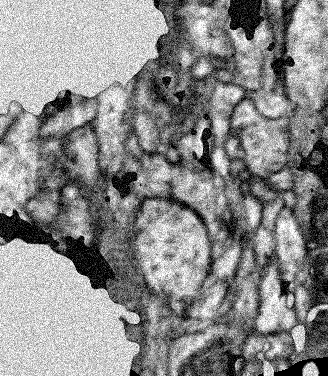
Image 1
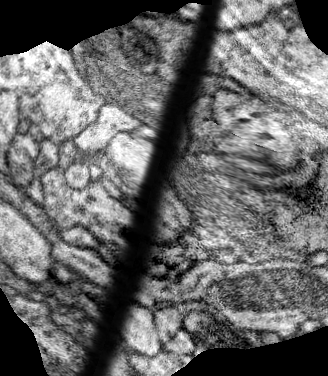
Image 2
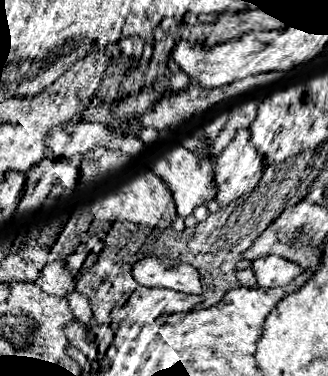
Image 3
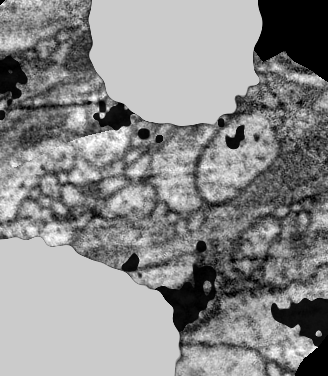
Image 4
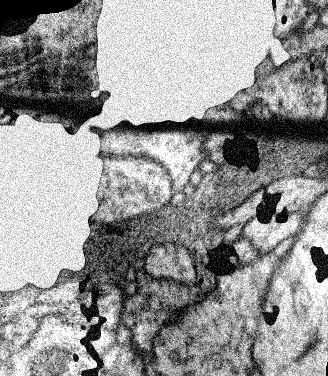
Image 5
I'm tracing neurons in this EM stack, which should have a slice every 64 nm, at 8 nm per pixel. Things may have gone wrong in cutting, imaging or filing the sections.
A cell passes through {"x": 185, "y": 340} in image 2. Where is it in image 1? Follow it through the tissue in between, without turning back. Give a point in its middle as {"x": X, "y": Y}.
{"x": 277, "y": 346}

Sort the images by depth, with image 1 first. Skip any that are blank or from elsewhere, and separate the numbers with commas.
1, 4, 5, 3, 2

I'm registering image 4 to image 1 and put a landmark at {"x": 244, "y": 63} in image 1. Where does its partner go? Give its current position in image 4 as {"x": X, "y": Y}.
{"x": 29, "y": 177}

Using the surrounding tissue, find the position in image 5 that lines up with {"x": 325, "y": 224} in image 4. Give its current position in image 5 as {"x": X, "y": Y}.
{"x": 124, "y": 307}

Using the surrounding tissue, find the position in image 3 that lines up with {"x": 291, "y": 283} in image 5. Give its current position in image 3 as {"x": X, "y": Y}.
{"x": 298, "y": 311}

